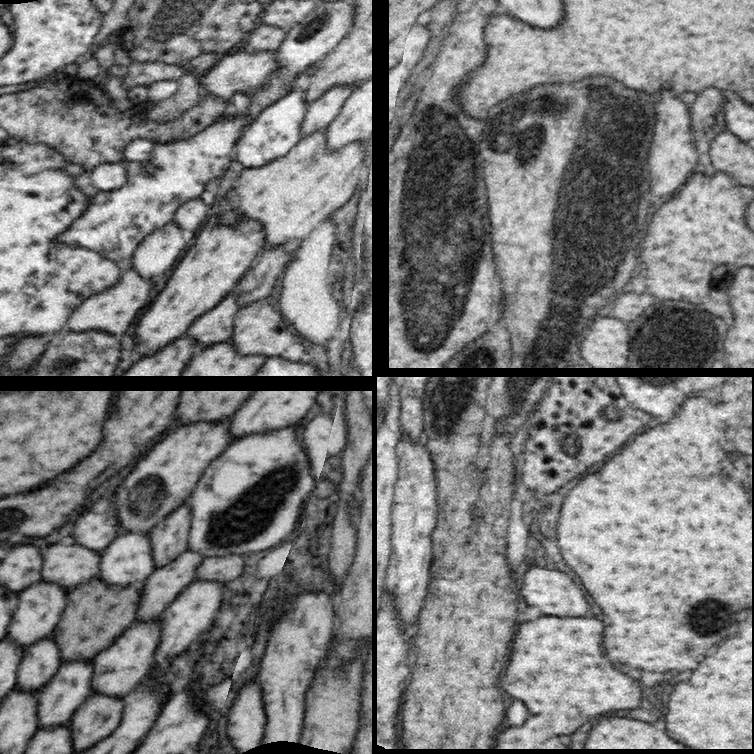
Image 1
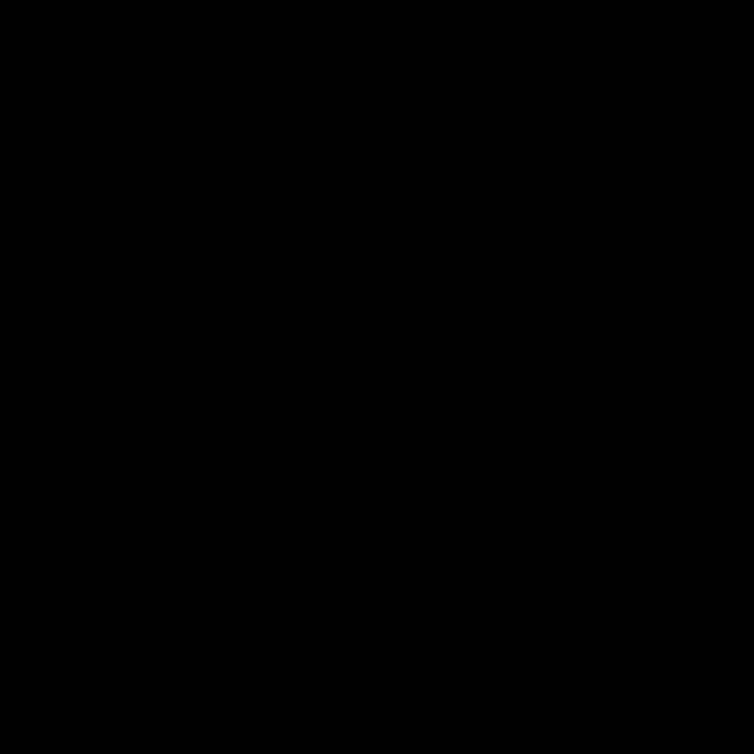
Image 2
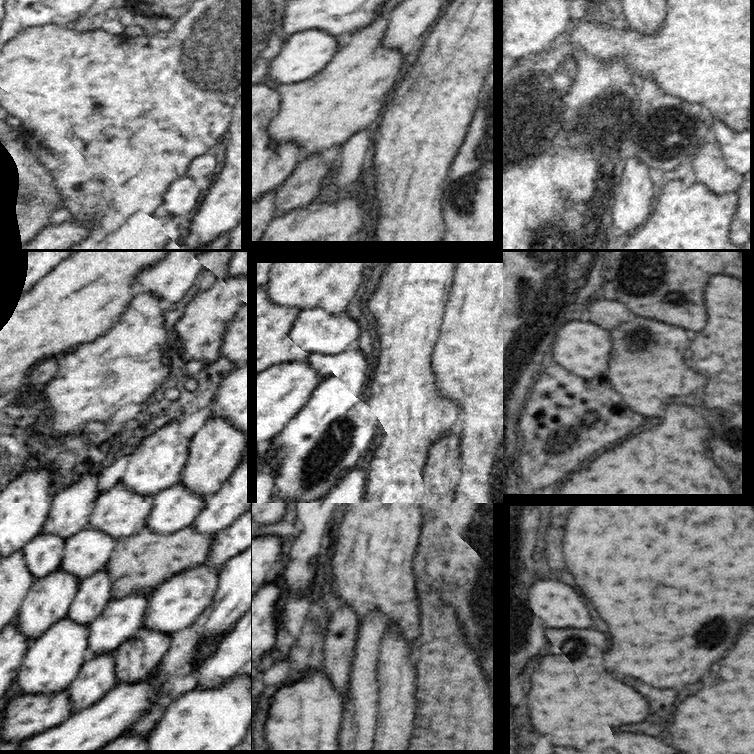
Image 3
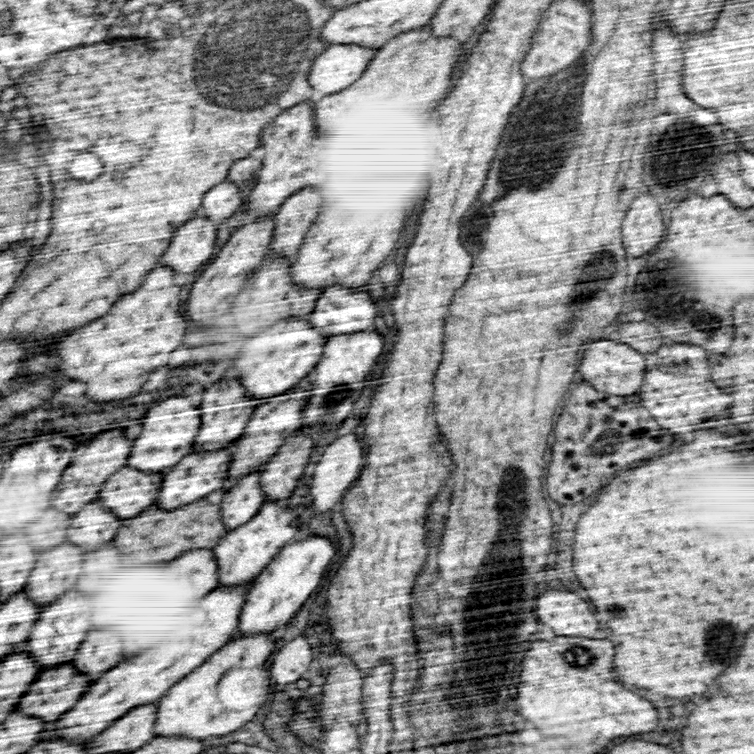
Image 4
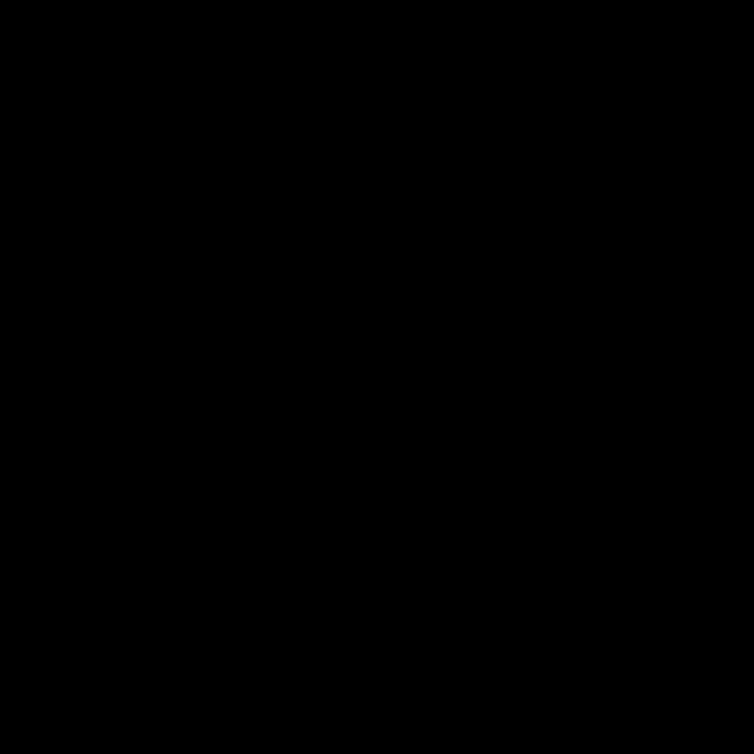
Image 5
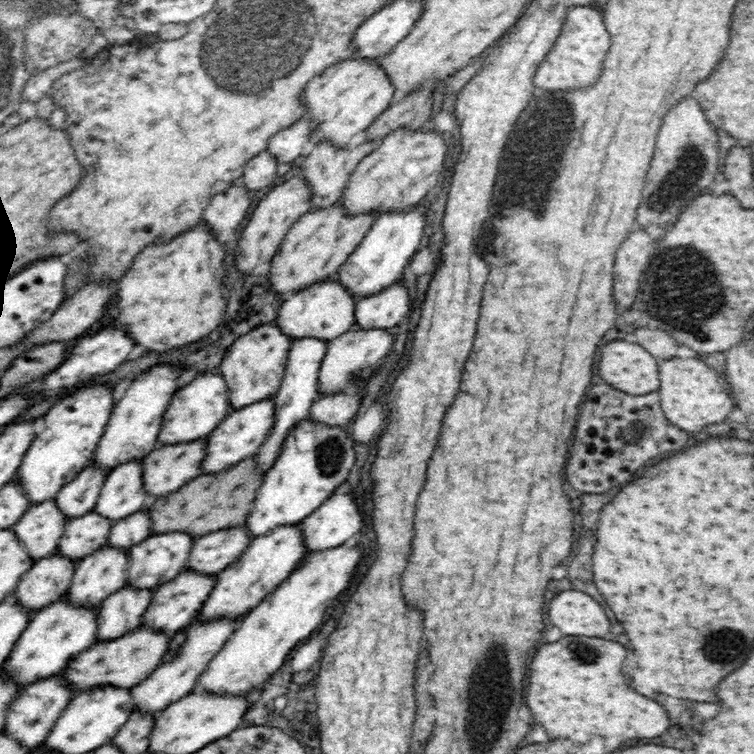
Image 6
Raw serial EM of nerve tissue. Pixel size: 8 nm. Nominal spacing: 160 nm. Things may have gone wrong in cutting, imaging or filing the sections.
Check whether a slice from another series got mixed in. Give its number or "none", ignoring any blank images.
none

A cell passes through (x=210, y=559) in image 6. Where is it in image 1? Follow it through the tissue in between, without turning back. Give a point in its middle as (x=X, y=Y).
(x=120, y=668)

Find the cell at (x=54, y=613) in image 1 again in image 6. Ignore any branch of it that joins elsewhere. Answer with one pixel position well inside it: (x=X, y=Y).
(x=123, y=494)

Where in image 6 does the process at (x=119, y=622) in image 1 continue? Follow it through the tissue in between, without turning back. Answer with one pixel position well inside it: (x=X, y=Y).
(x=211, y=504)

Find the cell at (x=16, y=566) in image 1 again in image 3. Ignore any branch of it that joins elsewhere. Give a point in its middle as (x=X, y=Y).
(x=69, y=514)

